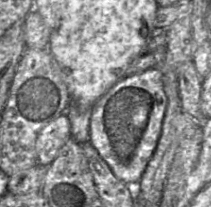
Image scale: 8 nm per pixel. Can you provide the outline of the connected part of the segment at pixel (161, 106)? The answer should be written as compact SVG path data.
M158 68L127 75L92 107L89 142L115 176L126 185L134 187L140 181L159 141L166 108L167 96Z

